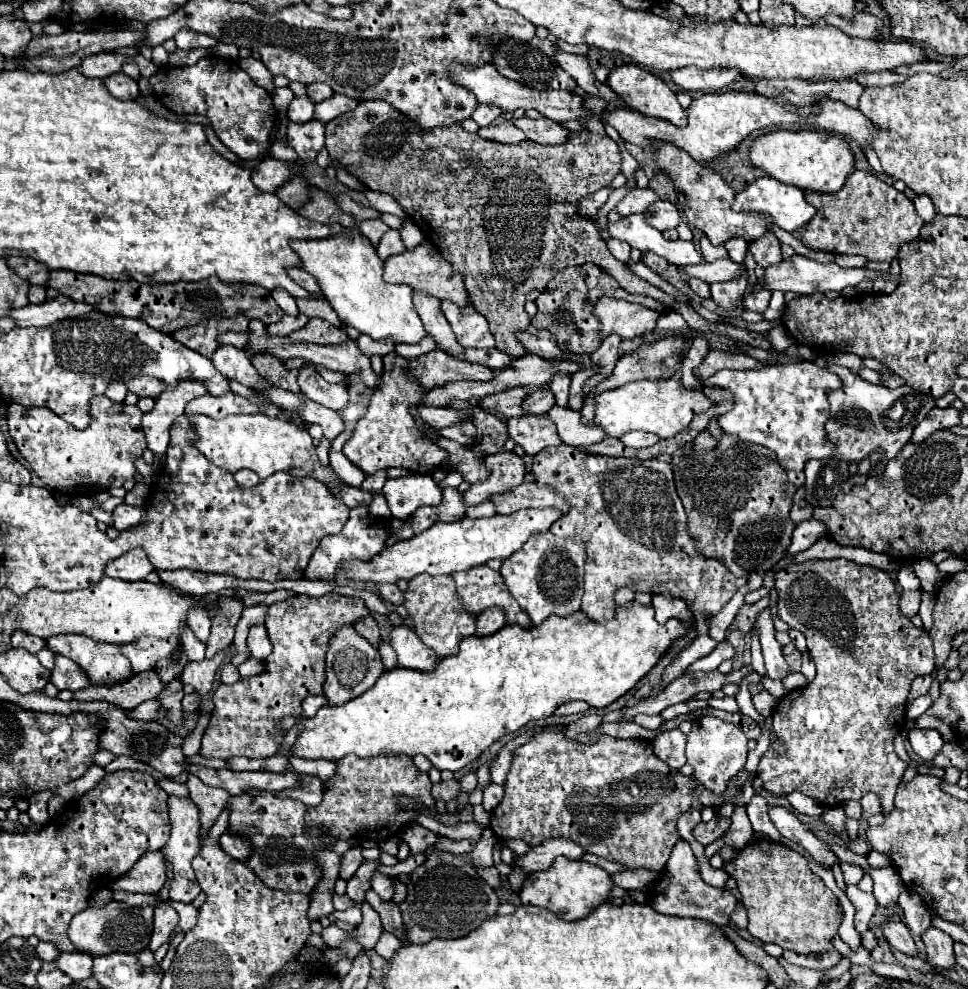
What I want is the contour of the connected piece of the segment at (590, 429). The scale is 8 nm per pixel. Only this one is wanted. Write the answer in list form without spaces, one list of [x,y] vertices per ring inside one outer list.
[[[554,404],[546,416],[556,424],[558,436],[562,438],[562,442],[566,442],[574,448],[586,448],[586,446],[592,446],[606,438],[604,430],[600,430],[598,426],[582,424],[580,414],[570,408],[562,408],[562,406]]]

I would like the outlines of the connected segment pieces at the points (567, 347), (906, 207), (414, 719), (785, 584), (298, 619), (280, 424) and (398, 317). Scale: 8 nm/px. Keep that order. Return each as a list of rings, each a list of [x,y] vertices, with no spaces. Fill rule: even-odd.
[[[588,262],[584,266],[568,266],[568,268],[560,270],[556,274],[556,278],[552,278],[552,282],[548,282],[546,290],[536,298],[538,314],[532,318],[532,326],[546,328],[550,334],[554,334],[558,346],[564,352],[592,354],[592,350],[596,350],[600,346],[600,342],[596,342],[596,318],[592,318],[592,306],[596,304],[596,298],[602,298],[602,294],[612,294],[614,298],[638,302],[650,310],[656,310],[658,314],[666,312],[666,306],[662,302],[648,298],[648,296],[638,296],[638,294],[626,292],[608,270]]]
[[[854,170],[838,192],[806,192],[806,200],[816,208],[816,214],[802,234],[802,244],[814,250],[862,254],[868,260],[892,262],[900,246],[916,240],[924,226],[924,220],[904,192],[896,192],[894,186],[864,170]],[[852,238],[856,238],[856,250],[852,250]]]
[[[630,602],[626,608],[618,608],[616,618],[608,624],[598,624],[580,612],[572,614],[572,618],[546,618],[544,624],[530,630],[522,626],[504,626],[492,636],[470,636],[460,642],[460,652],[456,656],[442,658],[430,674],[404,668],[388,670],[378,678],[374,688],[362,696],[342,706],[324,706],[314,718],[300,718],[302,730],[288,758],[298,756],[306,760],[322,758],[338,762],[346,754],[356,754],[358,758],[380,754],[406,754],[414,758],[416,754],[424,754],[434,768],[456,772],[476,760],[492,742],[500,740],[504,732],[516,732],[528,722],[544,720],[564,702],[584,700],[594,708],[606,708],[634,688],[668,646],[686,630],[688,624],[674,618],[664,626],[656,624],[652,606],[646,608]]]
[[[838,558],[838,560],[810,560],[810,562],[804,562],[804,564],[792,564],[792,566],[784,566],[782,570],[776,572],[776,588],[778,588],[778,616],[792,628],[796,630],[802,630],[804,636],[806,636],[806,642],[808,642],[808,652],[812,656],[812,660],[816,662],[816,678],[814,682],[810,682],[806,688],[800,688],[800,690],[792,690],[792,692],[786,692],[778,706],[774,708],[774,714],[772,714],[772,728],[776,730],[776,736],[782,738],[786,742],[786,752],[782,756],[776,756],[772,754],[772,748],[764,754],[764,758],[760,760],[760,778],[764,782],[764,788],[770,790],[772,794],[778,794],[778,796],[786,796],[794,790],[814,798],[816,802],[820,802],[822,806],[838,806],[842,804],[844,800],[860,800],[864,792],[876,792],[882,800],[882,812],[886,814],[888,810],[892,810],[892,802],[894,802],[894,794],[896,794],[896,786],[900,784],[900,778],[904,774],[904,770],[908,768],[906,762],[902,762],[898,758],[898,754],[894,752],[892,748],[892,742],[894,742],[894,736],[898,734],[898,730],[902,728],[902,722],[904,720],[904,712],[906,712],[906,704],[908,704],[908,692],[910,692],[910,684],[916,676],[922,676],[922,674],[932,674],[932,670],[936,668],[934,666],[934,650],[932,650],[932,640],[928,636],[928,632],[924,628],[916,628],[910,618],[902,616],[900,610],[898,610],[898,594],[896,594],[896,586],[892,582],[892,578],[880,570],[880,568],[872,568],[872,566],[860,566],[856,562],[850,562],[850,560],[844,560],[844,558]]]
[[[298,594],[272,604],[266,616],[266,630],[274,650],[266,658],[266,670],[258,676],[240,678],[236,684],[218,686],[214,692],[214,712],[204,732],[200,754],[206,758],[268,758],[276,754],[276,738],[268,734],[272,722],[280,722],[280,726],[288,726],[288,730],[296,724],[296,718],[302,714],[302,700],[310,694],[322,694],[328,638],[340,626],[354,624],[368,614],[360,598],[340,594],[326,594],[322,598]]]
[[[192,414],[190,426],[196,432],[192,446],[198,448],[212,464],[228,470],[238,472],[242,468],[254,470],[262,480],[274,472],[290,472],[292,476],[312,476],[324,484],[330,480],[338,480],[338,476],[320,464],[316,450],[312,446],[312,438],[306,430],[296,428],[284,420],[268,418],[266,414],[232,414],[222,420],[214,420],[204,414]]]
[[[316,194],[316,198],[312,198],[312,202],[308,202],[308,206],[300,208],[298,212],[304,214],[306,218],[312,218],[324,224],[340,222],[342,226],[350,228],[350,234],[334,234],[326,240],[292,240],[290,242],[291,248],[300,256],[304,270],[310,272],[318,280],[322,294],[332,304],[332,308],[336,310],[338,318],[344,324],[356,328],[362,334],[368,334],[374,340],[392,338],[396,344],[402,344],[402,342],[418,344],[422,338],[428,336],[418,312],[414,310],[412,288],[392,286],[382,280],[384,262],[378,258],[376,248],[370,244],[370,240],[360,234],[356,220],[350,214],[336,210],[336,204],[330,198],[324,198],[324,194]]]

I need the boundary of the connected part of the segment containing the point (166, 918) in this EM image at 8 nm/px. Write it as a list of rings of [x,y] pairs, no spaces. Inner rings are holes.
[[[162,900],[154,910],[154,934],[150,940],[150,950],[156,952],[164,942],[170,940],[172,930],[178,924],[178,912],[170,906],[170,900]]]

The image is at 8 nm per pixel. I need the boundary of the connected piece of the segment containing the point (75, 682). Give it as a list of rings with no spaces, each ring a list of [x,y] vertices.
[[[54,654],[54,668],[52,668],[50,682],[58,690],[72,690],[72,692],[88,686],[88,678],[84,678],[80,666],[76,666],[76,662],[72,662],[62,654]]]

